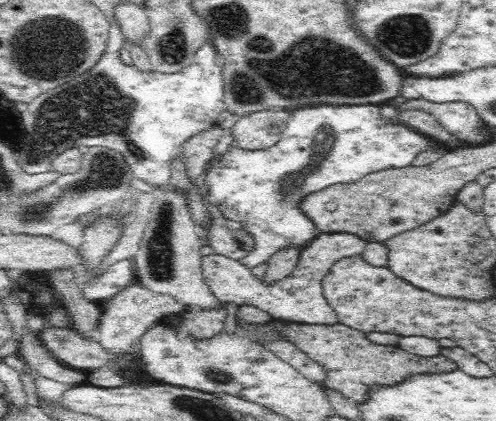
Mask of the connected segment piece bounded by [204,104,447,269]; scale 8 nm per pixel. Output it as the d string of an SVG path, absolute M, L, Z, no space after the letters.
M340 105L340 106L318 106L313 107L312 109L302 108L298 112L291 112L292 116L286 120L284 126L284 132L282 132L281 137L278 139L278 142L266 148L265 150L244 150L240 148L237 144L231 144L226 148L226 152L221 155L220 159L215 162L214 166L206 173L204 176L204 186L206 186L206 193L208 192L209 201L218 208L228 219L235 220L243 224L243 228L248 232L254 235L254 250L240 258L239 263L245 265L247 268L251 269L260 263L268 261L268 257L271 256L273 252L276 252L281 246L289 244L300 244L305 240L312 240L316 238L320 232L316 231L313 227L313 224L303 215L300 214L300 211L297 209L297 202L302 200L304 196L312 194L312 192L318 192L332 184L338 184L343 182L350 182L356 179L359 179L361 176L370 174L372 172L393 169L393 168L402 168L403 166L410 165L412 160L422 151L428 149L433 149L438 151L440 154L445 152L447 147L438 147L434 144L434 141L422 134L414 134L413 130L410 130L408 127L398 124L398 122L389 122L383 118L383 113L381 112L381 106L379 105Z

